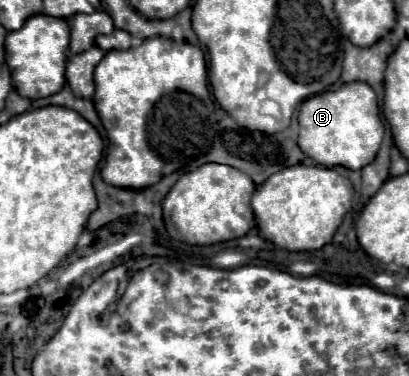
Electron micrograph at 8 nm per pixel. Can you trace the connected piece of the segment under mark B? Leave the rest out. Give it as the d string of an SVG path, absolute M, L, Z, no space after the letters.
M354 82L342 84L338 90L328 90L318 96L310 96L302 102L298 112L300 134L298 146L320 166L344 166L360 170L374 162L384 136L384 124L380 118L378 98L368 84Z

